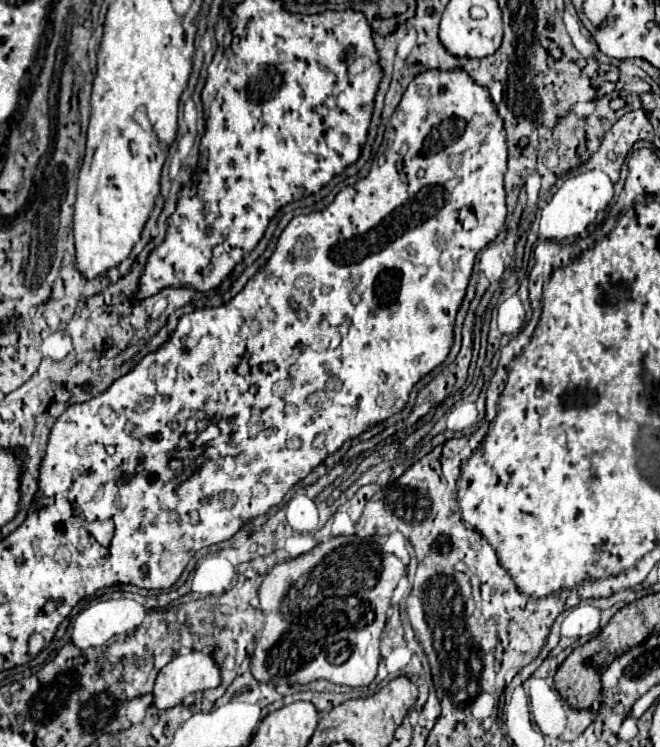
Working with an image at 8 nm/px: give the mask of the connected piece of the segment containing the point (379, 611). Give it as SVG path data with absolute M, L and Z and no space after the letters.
M353 536L331 538L303 556L275 564L259 588L265 626L251 658L253 676L271 684L329 680L345 686L369 686L379 666L379 638L391 606L389 600L403 574L405 564L395 554L387 554L377 544Z

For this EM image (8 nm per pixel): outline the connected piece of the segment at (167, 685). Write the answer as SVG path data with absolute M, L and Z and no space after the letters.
M203 652L177 654L167 666L161 668L155 680L155 706L159 710L169 710L183 702L185 696L217 688L221 684L221 670L217 662Z

